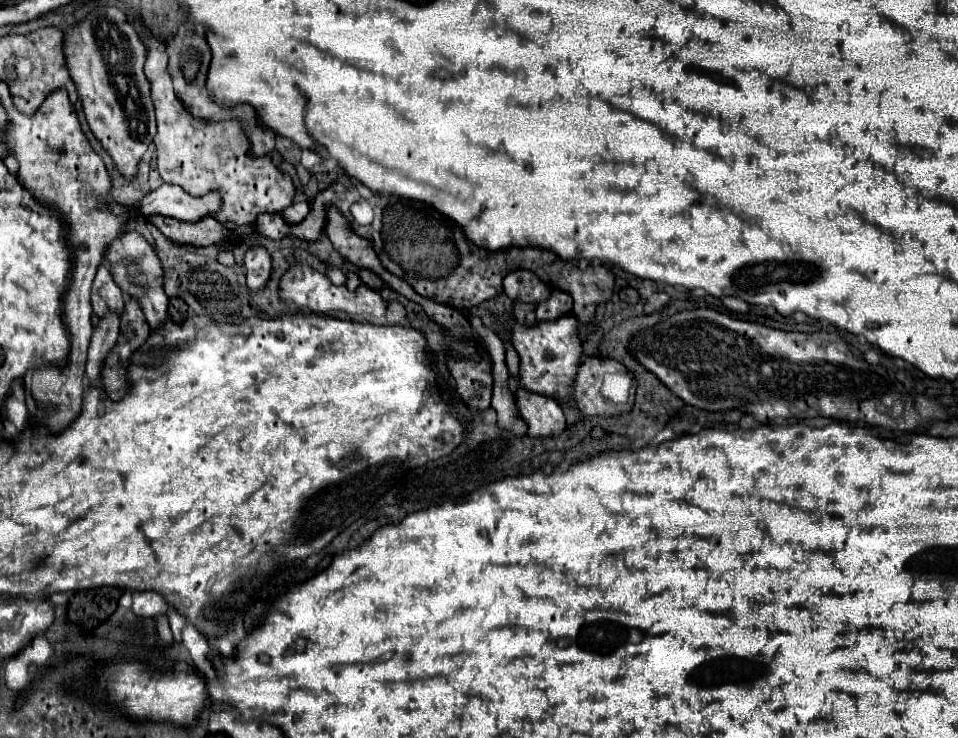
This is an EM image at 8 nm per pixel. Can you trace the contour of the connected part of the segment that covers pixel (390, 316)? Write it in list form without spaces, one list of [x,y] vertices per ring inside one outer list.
[[[388,301],[386,321],[390,325],[404,325],[404,321],[406,321],[406,309],[404,309],[404,305],[400,305],[398,301]]]

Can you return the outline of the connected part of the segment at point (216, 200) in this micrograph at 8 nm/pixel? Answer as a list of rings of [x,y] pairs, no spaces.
[[[164,183],[160,189],[156,189],[144,197],[142,205],[138,207],[138,213],[144,217],[160,213],[166,217],[194,223],[194,221],[210,215],[210,211],[216,211],[218,207],[220,207],[220,195],[216,191],[196,199],[196,197],[184,193],[184,189],[180,189],[178,185]]]

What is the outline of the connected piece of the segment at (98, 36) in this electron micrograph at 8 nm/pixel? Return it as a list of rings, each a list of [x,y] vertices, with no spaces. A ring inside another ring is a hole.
[[[106,5],[66,31],[64,53],[94,137],[110,153],[116,169],[126,179],[134,179],[138,163],[156,135],[150,83],[144,75],[144,43],[136,37],[128,15],[118,7]]]

